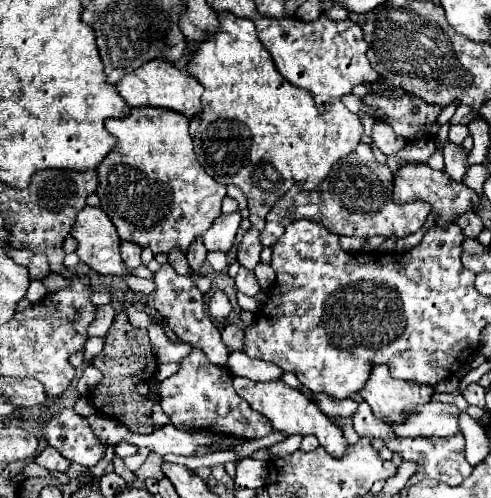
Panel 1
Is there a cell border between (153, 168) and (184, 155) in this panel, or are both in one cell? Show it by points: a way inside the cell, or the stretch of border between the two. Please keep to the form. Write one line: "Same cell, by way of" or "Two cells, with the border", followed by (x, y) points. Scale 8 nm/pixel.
Same cell, by way of (166, 163)

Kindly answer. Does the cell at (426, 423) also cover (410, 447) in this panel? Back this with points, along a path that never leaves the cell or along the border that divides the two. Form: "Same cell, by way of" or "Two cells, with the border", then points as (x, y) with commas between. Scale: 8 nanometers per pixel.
Two cells, with the border (399, 437), (451, 438), (452, 436), (461, 433)

